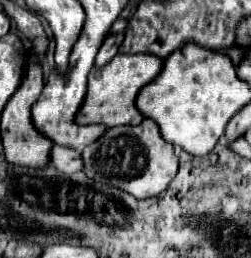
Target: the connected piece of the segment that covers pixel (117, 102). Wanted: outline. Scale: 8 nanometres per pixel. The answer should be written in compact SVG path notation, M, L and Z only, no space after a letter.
M117 53L105 67L91 69L89 91L75 121L79 121L79 125L103 123L107 127L139 125L143 121L143 113L137 109L135 97L141 91L141 87L151 83L151 79L155 79L161 73L161 69L163 69L163 59L151 53L135 53L135 55Z

